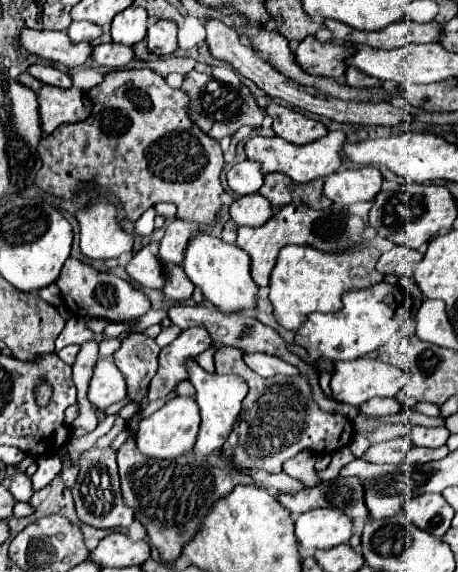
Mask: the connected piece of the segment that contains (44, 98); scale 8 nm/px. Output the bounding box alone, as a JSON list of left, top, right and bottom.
[17,73,91,135]

